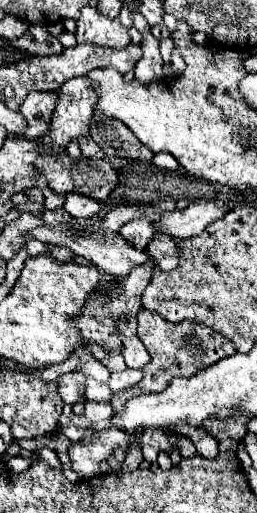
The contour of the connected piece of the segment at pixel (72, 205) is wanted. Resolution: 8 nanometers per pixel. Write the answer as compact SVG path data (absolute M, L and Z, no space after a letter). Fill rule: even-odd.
M70 193L70 195L66 195L64 209L76 219L88 219L88 217L94 217L100 213L100 203L90 197L78 195L78 193Z

